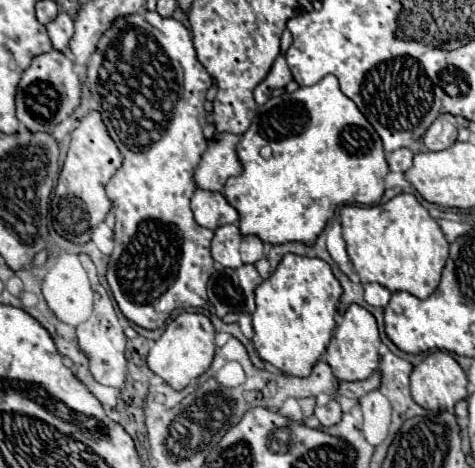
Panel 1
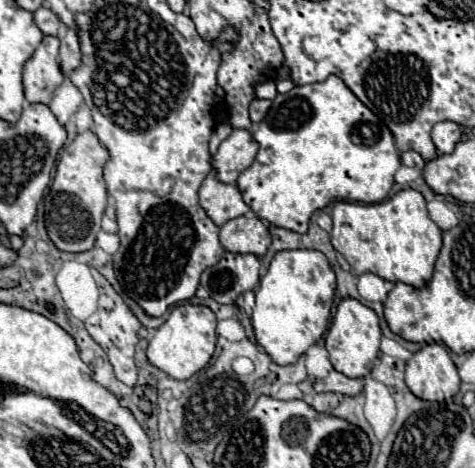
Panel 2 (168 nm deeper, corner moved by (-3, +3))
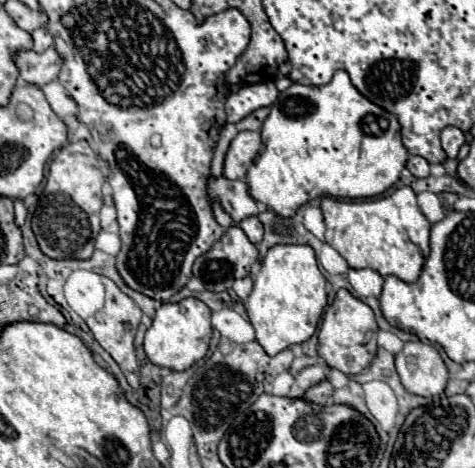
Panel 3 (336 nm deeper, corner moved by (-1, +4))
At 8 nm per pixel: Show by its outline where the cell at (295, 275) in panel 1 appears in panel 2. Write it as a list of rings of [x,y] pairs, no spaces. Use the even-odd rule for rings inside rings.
[[[281,250],[275,254],[265,278],[261,278],[261,284],[255,290],[255,308],[251,314],[255,340],[273,362],[295,364],[323,338],[331,318],[335,286],[335,272],[323,252]]]

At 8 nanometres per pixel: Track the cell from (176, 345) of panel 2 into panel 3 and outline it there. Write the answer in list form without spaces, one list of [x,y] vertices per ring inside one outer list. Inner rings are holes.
[[[187,297],[179,303],[163,303],[157,309],[153,323],[145,333],[145,353],[149,361],[159,367],[169,367],[173,371],[185,371],[195,361],[205,357],[209,349],[209,341],[211,341],[211,331],[213,331],[211,309],[203,301],[195,297]]]

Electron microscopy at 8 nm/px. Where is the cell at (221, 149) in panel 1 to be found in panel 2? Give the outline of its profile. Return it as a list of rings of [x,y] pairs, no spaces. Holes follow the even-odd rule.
[[[233,130],[219,146],[217,154],[211,156],[211,166],[219,182],[235,184],[237,176],[251,166],[257,154],[257,144],[249,130]]]

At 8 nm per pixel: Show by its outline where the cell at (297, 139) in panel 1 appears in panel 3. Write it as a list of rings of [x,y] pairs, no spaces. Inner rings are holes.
[[[343,69],[337,71],[327,85],[307,87],[293,83],[287,91],[279,93],[261,127],[261,139],[263,151],[247,171],[247,185],[257,201],[267,203],[267,207],[281,217],[291,217],[303,203],[323,195],[341,199],[367,199],[381,195],[397,183],[409,157],[401,141],[401,125],[397,117],[361,95]]]

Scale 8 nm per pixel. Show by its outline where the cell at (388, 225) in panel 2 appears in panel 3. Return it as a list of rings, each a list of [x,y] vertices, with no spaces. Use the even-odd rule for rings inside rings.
[[[399,187],[387,197],[339,201],[323,197],[321,211],[325,217],[325,243],[339,251],[339,255],[353,269],[375,269],[377,273],[395,275],[407,283],[417,281],[425,257],[429,255],[429,221],[417,205],[411,187]]]

